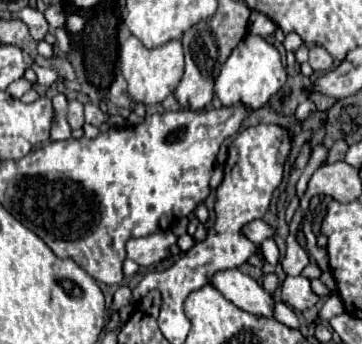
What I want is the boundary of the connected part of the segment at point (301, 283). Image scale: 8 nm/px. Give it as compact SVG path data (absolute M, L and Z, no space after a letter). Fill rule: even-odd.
M298 275L298 277L286 277L284 279L282 301L296 311L306 311L318 303L318 295L312 291L310 279Z

